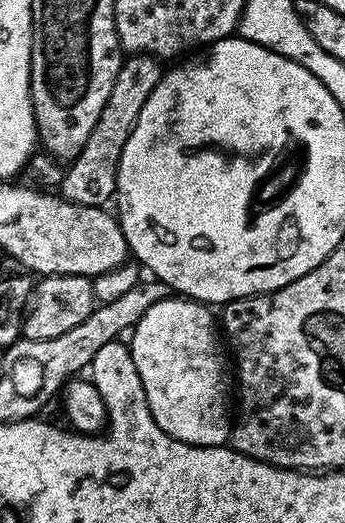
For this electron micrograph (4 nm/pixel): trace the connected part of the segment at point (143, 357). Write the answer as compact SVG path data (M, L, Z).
M184 296L165 298L159 304L147 308L147 312L143 312L143 316L131 331L133 342L128 343L135 372L139 372L139 380L145 389L147 404L151 408L155 424L159 424L159 428L163 428L167 436L185 442L189 446L223 446L231 438L231 417L229 418L231 366L227 361L227 350L223 345L223 334L219 329L218 319L209 310L212 309L208 305Z

